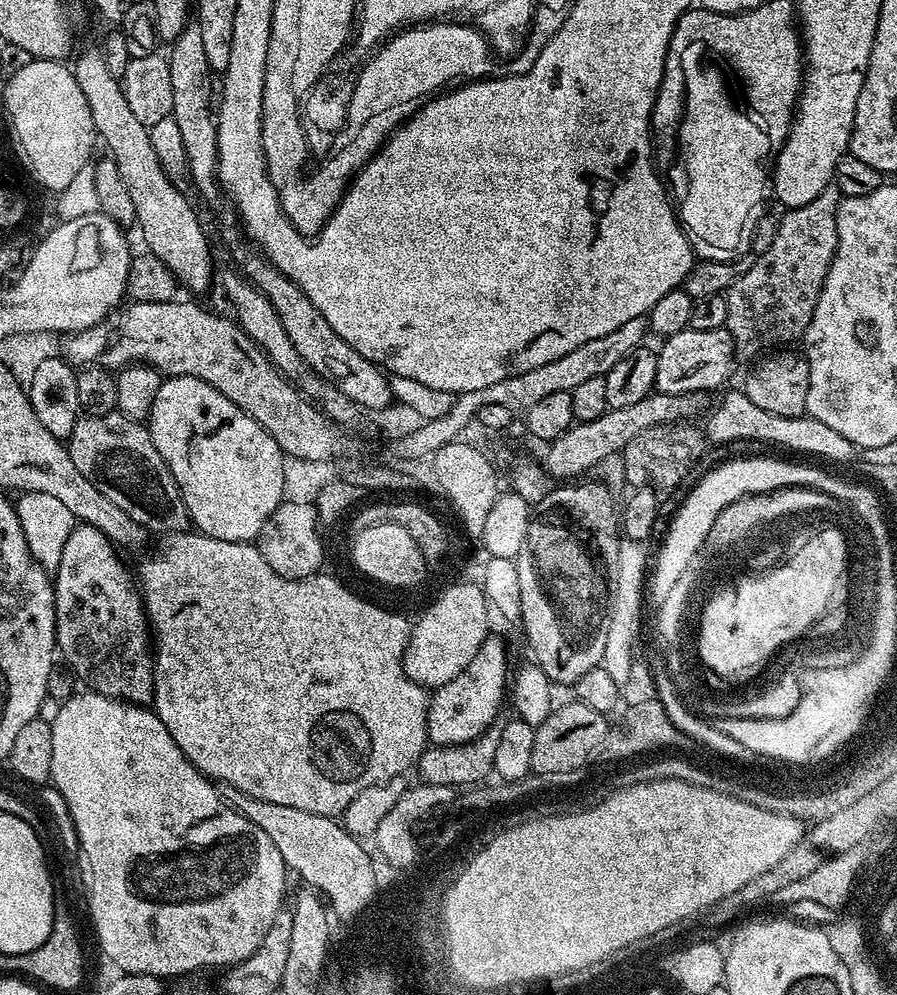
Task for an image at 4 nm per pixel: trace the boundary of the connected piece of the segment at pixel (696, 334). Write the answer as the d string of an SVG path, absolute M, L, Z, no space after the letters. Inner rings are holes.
M687 327L667 337L658 348L656 358L655 391L666 394L702 392L711 394L715 388L723 389L732 376L732 367L738 364L736 347L727 327L718 330L694 330Z

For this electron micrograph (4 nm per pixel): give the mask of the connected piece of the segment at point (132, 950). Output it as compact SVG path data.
M83 691L61 703L58 718L54 718L51 724L54 734L51 783L65 799L71 821L80 827L80 836L84 845L83 864L86 866L86 874L82 877L82 888L91 889L92 898L92 906L86 912L96 927L101 950L120 967L117 969L121 973L154 974L161 978L184 976L187 972L196 972L199 968L216 968L219 964L231 966L250 958L250 954L254 954L254 950L262 946L266 930L274 926L274 914L278 914L285 903L286 869L282 854L278 854L278 846L270 842L266 830L254 826L250 818L235 812L220 797L217 785L209 777L203 776L186 758L186 754L182 754L182 750L178 750L178 742L170 738L166 726L162 726L162 722L151 707L115 700L103 696L101 692Z

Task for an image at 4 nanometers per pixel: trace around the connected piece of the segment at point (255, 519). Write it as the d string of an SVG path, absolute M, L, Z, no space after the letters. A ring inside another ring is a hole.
M170 376L154 398L152 414L146 421L162 462L174 474L174 482L186 502L189 521L195 531L210 538L226 542L252 542L259 537L264 523L284 500L283 462L285 455L278 442L254 418L247 416L230 398L226 398L214 386L189 376Z

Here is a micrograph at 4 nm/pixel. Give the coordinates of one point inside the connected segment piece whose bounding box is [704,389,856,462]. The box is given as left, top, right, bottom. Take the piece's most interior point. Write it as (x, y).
(735, 418)

